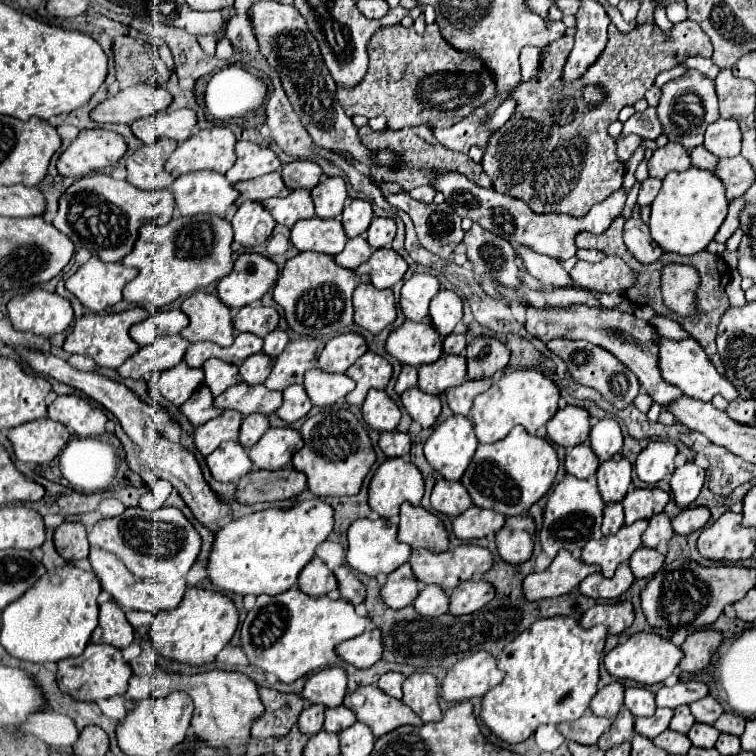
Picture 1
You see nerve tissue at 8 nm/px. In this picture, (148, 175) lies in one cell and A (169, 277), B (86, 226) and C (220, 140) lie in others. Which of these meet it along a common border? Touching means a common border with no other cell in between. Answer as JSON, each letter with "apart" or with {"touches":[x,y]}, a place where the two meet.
{"A":"apart","B":{"touches":[145,189]},"C":{"touches":[165,163]}}

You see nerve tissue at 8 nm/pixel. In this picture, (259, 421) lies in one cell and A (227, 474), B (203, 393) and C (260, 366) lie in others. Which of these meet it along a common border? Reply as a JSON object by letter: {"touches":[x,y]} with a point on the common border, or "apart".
{"A":{"touches":[242,444]},"B":"apart","C":"apart"}

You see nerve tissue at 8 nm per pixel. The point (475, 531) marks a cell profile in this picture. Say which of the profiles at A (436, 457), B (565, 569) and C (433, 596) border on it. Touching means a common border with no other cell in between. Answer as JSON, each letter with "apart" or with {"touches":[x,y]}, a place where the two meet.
{"A":"apart","B":"apart","C":"apart"}

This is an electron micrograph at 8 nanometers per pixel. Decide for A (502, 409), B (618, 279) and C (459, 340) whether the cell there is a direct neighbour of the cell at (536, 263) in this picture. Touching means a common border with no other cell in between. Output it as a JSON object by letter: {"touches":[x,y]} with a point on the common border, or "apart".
{"A":"apart","B":{"touches":[572,279]},"C":"apart"}

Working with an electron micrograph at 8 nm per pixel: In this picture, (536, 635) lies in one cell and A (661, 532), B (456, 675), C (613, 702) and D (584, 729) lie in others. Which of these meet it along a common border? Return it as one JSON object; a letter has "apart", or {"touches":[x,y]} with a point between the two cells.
{"A":"apart","B":{"touches":[500,682]},"C":{"touches":[591,700]},"D":{"touches":[572,720]}}

